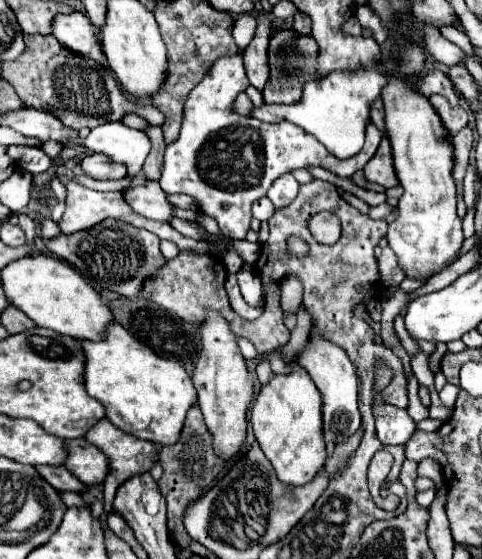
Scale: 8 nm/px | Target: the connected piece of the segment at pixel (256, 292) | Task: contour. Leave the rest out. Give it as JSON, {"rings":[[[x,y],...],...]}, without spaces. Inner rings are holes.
{"rings":[[[240,270],[238,272],[238,282],[242,296],[246,298],[248,304],[260,304],[262,302],[262,282],[252,274],[252,270]]]}

